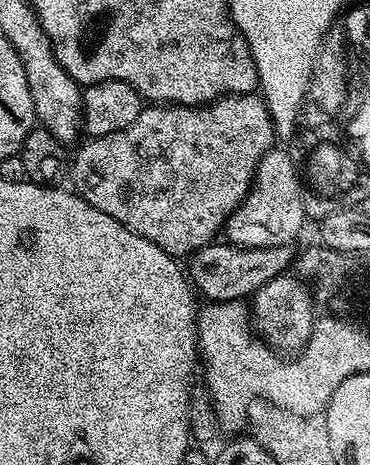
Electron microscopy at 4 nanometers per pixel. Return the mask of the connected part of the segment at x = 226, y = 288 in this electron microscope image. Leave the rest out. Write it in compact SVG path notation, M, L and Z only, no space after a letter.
M229 242L206 244L188 257L188 279L197 295L206 302L241 300L253 297L272 278L289 273L296 259L293 243L271 248L244 248Z

